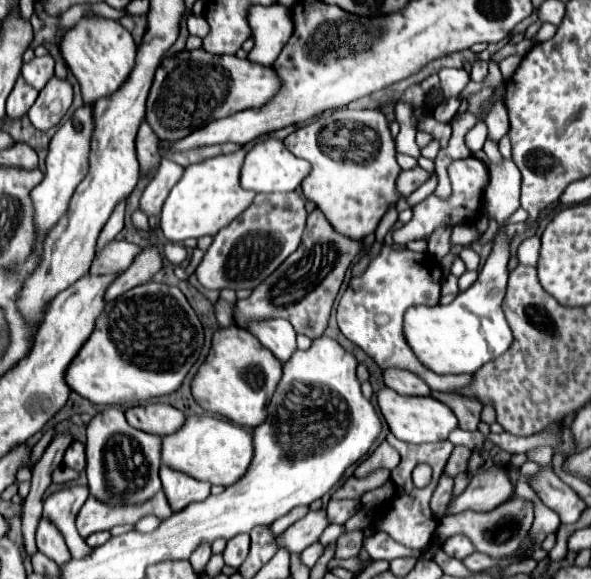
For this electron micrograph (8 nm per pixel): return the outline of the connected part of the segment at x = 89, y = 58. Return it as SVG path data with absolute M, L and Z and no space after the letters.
M85 17L85 19L79 19L73 27L63 31L63 37L59 41L59 51L69 71L79 81L83 101L87 105L93 105L99 97L113 93L129 77L135 63L137 45L131 33L121 23L105 17L97 17L97 19Z

